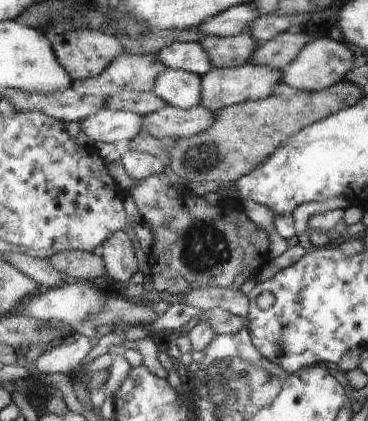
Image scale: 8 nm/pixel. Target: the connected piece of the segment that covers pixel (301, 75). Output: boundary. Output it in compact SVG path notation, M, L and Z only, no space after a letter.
M318 37L310 44L306 44L300 50L298 58L286 66L286 70L282 71L281 82L300 90L306 90L306 92L326 90L344 81L350 68L352 68L352 54L344 44L338 44L336 40L330 40L329 37Z

